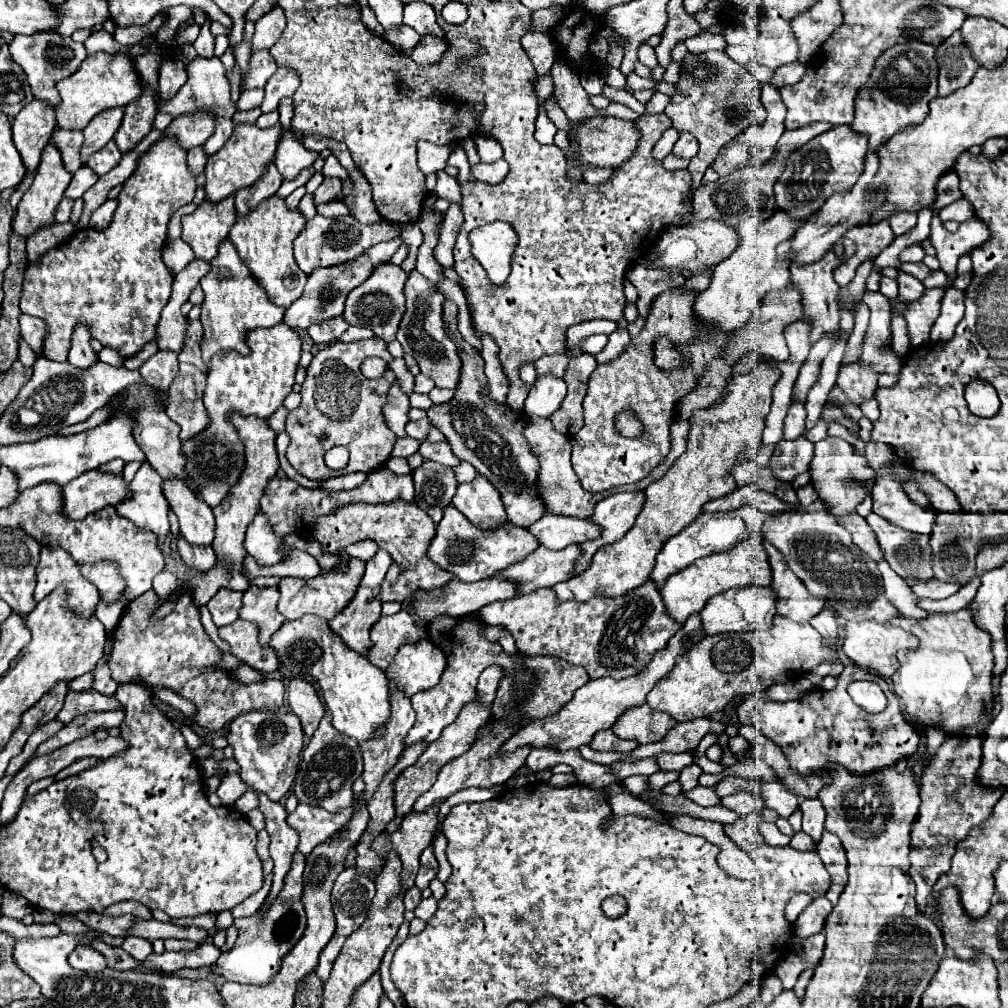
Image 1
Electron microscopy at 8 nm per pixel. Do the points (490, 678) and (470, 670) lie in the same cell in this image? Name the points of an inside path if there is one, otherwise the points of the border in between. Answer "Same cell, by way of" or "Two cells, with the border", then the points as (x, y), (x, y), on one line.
Two cells, with the border (477, 694), (477, 683), (480, 674), (486, 668), (498, 665), (501, 666), (501, 669), (505, 670), (505, 678), (502, 678), (500, 682), (496, 697)

